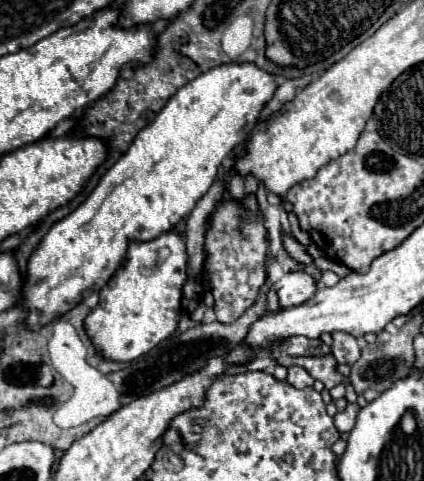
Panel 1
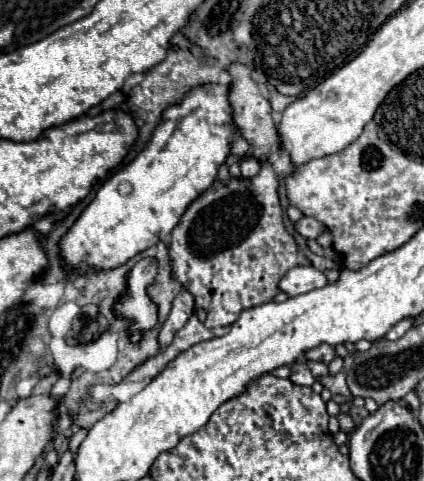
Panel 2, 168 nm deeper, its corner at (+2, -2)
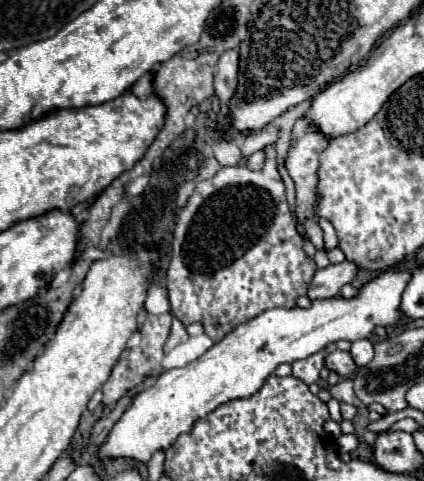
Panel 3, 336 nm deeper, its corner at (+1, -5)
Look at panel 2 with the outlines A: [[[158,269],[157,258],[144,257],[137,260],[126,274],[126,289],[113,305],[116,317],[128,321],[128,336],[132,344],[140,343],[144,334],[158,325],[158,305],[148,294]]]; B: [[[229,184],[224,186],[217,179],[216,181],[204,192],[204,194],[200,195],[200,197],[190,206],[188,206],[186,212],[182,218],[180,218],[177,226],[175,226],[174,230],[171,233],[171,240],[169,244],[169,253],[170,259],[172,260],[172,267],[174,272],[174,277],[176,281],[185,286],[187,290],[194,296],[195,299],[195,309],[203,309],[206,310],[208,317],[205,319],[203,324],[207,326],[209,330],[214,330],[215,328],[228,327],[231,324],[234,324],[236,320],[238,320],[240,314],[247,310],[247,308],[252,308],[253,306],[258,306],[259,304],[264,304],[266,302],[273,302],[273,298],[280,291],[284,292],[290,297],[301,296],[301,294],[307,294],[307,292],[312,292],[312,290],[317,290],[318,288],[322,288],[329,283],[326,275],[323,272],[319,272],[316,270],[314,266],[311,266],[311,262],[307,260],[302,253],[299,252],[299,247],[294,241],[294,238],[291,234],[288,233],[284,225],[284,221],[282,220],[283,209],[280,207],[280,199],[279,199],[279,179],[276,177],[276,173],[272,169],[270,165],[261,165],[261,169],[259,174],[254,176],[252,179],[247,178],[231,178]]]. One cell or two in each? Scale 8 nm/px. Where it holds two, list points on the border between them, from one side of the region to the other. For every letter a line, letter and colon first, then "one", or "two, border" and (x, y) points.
A: one
B: two, border (310, 264), (294, 265), (278, 281), (277, 286), (280, 290)

